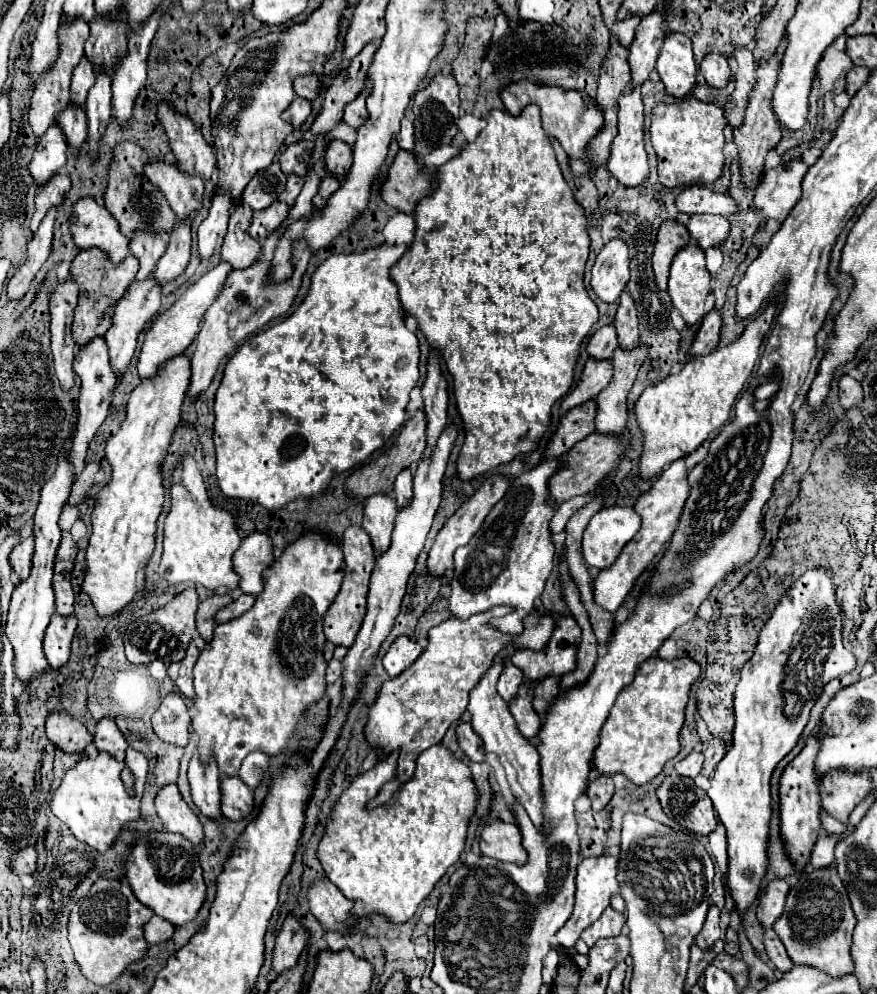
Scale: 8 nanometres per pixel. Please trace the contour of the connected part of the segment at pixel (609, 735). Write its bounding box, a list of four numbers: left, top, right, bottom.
[594,656,702,786]

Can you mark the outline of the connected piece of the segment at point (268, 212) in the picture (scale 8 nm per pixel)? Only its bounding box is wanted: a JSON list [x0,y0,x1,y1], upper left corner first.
[248,202,290,242]

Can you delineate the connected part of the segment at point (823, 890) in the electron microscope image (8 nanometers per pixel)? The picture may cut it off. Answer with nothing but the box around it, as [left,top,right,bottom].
[774,866,856,976]

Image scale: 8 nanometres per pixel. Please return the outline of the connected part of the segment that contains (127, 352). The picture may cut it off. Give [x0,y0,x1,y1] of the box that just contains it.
[106,276,160,378]

